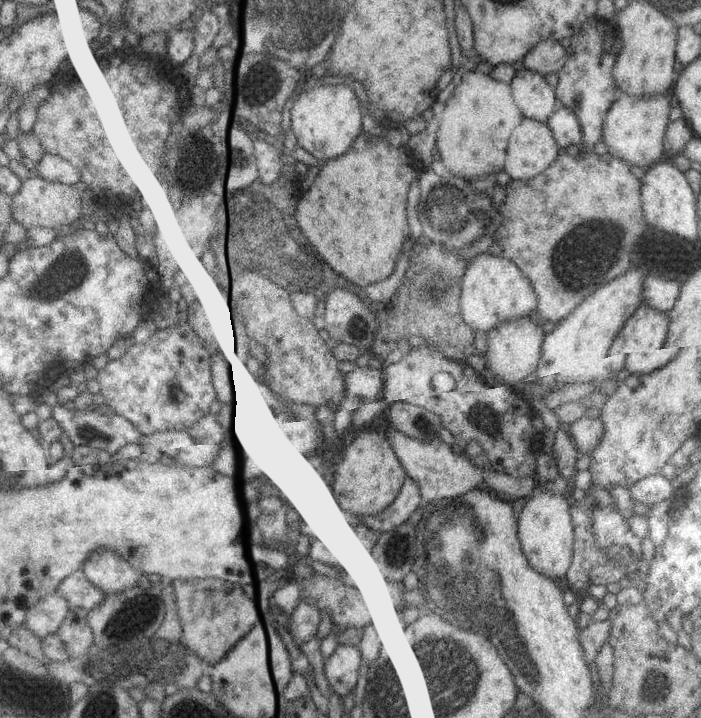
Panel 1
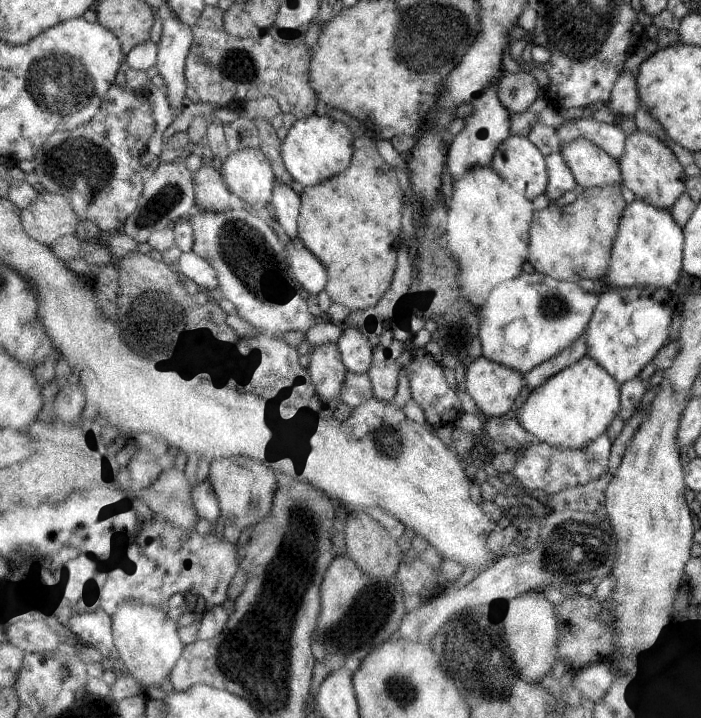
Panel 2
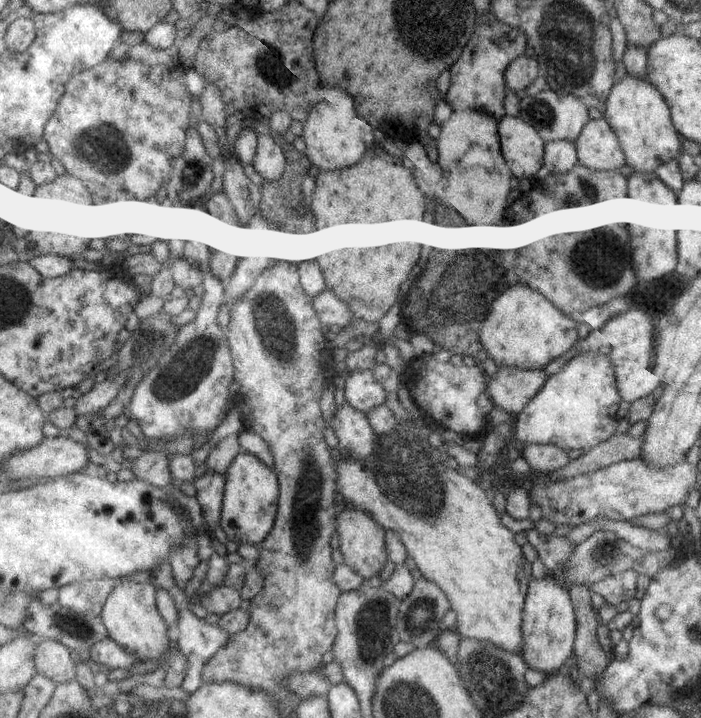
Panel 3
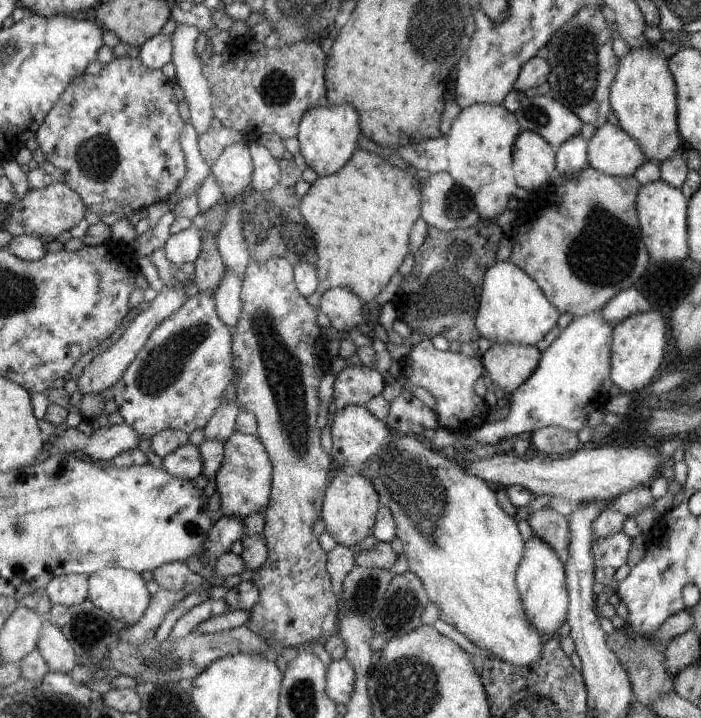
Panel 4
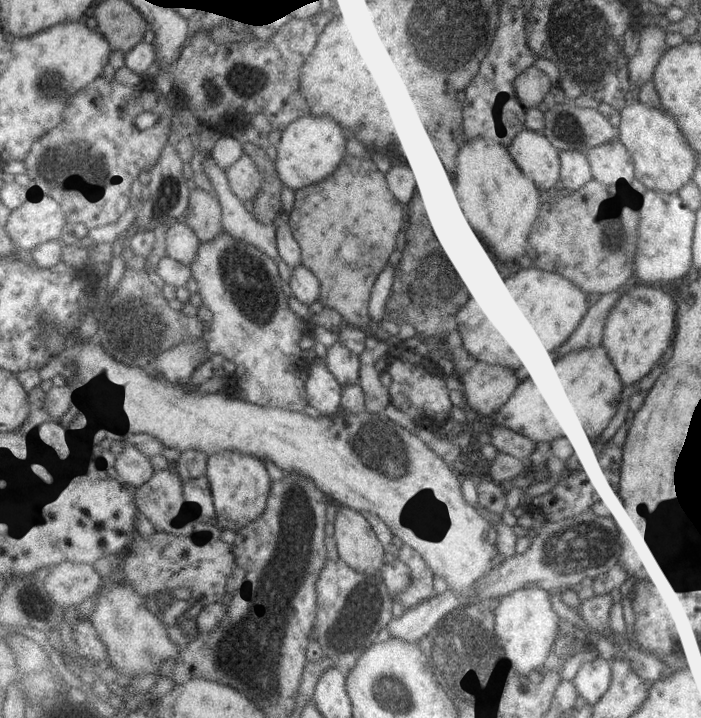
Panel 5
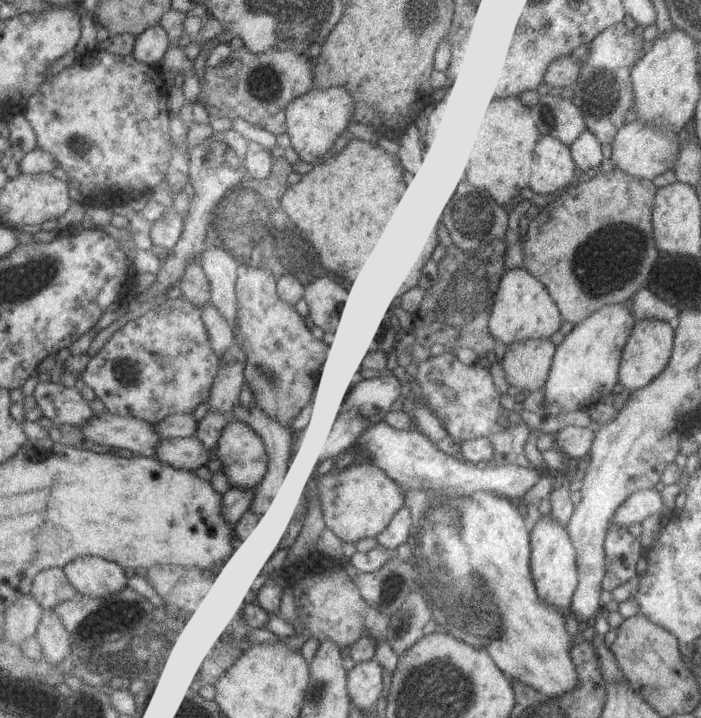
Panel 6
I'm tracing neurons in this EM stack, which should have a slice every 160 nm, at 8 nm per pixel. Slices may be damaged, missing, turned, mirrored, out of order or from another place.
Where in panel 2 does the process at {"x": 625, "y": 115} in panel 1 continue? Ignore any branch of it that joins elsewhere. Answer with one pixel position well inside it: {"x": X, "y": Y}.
{"x": 590, "y": 166}

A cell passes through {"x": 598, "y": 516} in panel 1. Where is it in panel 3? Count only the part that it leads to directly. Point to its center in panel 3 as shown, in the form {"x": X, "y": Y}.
{"x": 615, "y": 589}

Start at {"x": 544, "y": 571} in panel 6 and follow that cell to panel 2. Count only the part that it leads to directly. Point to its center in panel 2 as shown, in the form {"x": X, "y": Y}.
{"x": 532, "y": 622}

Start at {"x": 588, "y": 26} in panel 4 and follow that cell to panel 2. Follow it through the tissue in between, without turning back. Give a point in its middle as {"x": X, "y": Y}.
{"x": 584, "y": 20}

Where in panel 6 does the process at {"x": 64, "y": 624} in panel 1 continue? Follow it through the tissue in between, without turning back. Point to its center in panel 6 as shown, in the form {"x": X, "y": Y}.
{"x": 52, "y": 636}

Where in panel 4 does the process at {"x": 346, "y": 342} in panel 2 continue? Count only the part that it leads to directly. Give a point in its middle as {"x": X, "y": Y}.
{"x": 356, "y": 385}

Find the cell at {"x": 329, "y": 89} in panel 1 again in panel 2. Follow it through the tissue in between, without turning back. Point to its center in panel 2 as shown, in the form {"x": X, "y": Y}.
{"x": 316, "y": 149}

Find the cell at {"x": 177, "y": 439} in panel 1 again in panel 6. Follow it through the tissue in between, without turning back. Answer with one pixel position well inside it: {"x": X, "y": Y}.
{"x": 139, "y": 437}

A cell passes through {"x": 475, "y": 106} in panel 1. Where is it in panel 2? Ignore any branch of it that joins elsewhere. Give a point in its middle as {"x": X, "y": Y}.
{"x": 487, "y": 227}

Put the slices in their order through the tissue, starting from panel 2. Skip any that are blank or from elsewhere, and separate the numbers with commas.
2, 5, 3, 4, 6, 1

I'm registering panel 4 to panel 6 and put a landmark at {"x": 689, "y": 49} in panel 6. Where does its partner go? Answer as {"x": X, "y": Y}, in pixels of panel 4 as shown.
{"x": 669, "y": 39}

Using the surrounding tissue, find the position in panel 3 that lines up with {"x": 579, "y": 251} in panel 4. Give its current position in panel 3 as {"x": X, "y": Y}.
{"x": 570, "y": 257}

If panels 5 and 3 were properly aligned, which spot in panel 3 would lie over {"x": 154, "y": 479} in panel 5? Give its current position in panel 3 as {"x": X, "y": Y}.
{"x": 166, "y": 492}

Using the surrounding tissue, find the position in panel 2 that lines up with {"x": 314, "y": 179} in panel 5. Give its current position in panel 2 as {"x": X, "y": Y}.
{"x": 326, "y": 173}

